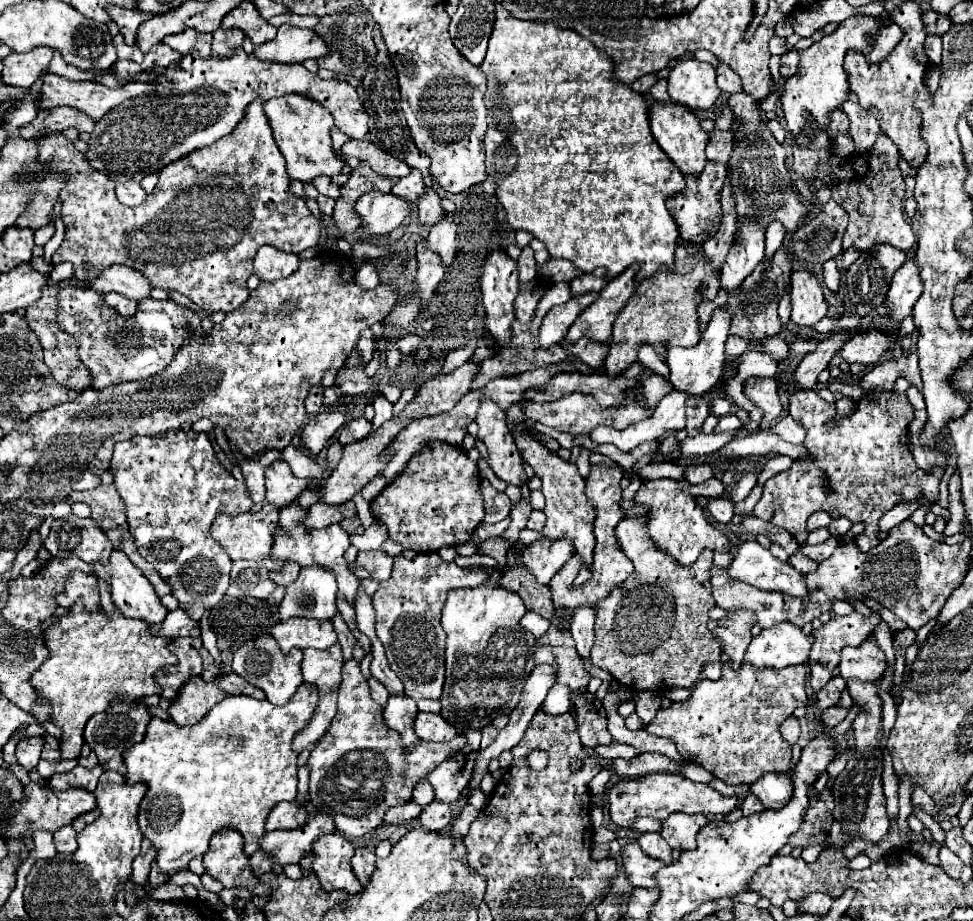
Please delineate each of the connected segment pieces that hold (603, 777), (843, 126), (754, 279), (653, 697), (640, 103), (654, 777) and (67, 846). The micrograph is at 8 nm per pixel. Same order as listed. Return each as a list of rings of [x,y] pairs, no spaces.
[[[602,769],[602,771],[594,777],[594,781],[590,783],[590,789],[592,789],[591,802],[593,804],[602,803],[602,795],[604,795],[604,789],[606,789],[606,783],[610,781],[610,777],[612,777],[612,771],[610,771],[610,769]]]
[[[834,111],[830,115],[830,137],[834,139],[838,133],[848,133],[848,125],[850,125],[850,121],[848,121],[846,113],[844,111]]]
[[[780,247],[772,255],[772,261],[768,267],[764,267],[764,263],[760,263],[756,267],[756,271],[752,275],[748,275],[748,279],[744,279],[744,283],[740,285],[740,291],[736,291],[736,295],[724,295],[724,291],[718,291],[716,299],[700,301],[700,307],[698,307],[700,329],[704,331],[704,327],[708,325],[708,319],[712,319],[712,311],[716,311],[716,307],[732,305],[730,335],[740,335],[740,337],[748,337],[748,339],[762,339],[766,335],[778,335],[782,331],[780,321],[778,321],[778,303],[790,283],[790,275],[792,275],[792,255],[790,255],[788,247]]]
[[[636,691],[632,697],[636,701],[636,715],[642,719],[642,725],[648,725],[662,705],[662,695],[656,691]]]
[[[496,3],[494,7],[496,7],[496,21],[490,35],[486,59],[480,65],[480,69],[488,77],[488,89],[484,97],[488,109],[488,131],[484,137],[484,145],[486,145],[486,169],[488,175],[492,175],[498,183],[496,197],[500,199],[500,203],[508,213],[508,223],[514,229],[524,229],[532,233],[536,239],[544,241],[552,257],[574,261],[574,265],[584,273],[592,273],[596,267],[606,267],[608,277],[612,279],[612,275],[620,275],[632,263],[639,263],[640,270],[636,274],[635,281],[641,283],[654,275],[660,265],[673,269],[675,251],[678,247],[678,227],[666,209],[666,195],[674,195],[682,191],[686,187],[686,181],[684,175],[680,175],[678,167],[674,167],[674,163],[664,155],[664,151],[654,141],[650,133],[650,121],[648,121],[650,111],[644,97],[636,93],[630,85],[620,83],[614,77],[614,63],[610,61],[610,57],[604,51],[600,51],[592,41],[584,39],[582,35],[576,35],[576,31],[564,31],[556,23],[520,21],[512,17],[500,3]]]
[[[650,773],[638,779],[618,781],[608,789],[608,813],[610,821],[616,827],[626,829],[636,817],[654,817],[654,819],[668,819],[672,813],[706,813],[706,815],[726,815],[736,809],[736,797],[722,797],[706,783],[694,783],[684,775],[672,773]]]
[[[72,825],[60,827],[60,831],[54,833],[54,843],[58,853],[74,853],[78,849],[78,843],[76,843],[76,831],[72,829]]]

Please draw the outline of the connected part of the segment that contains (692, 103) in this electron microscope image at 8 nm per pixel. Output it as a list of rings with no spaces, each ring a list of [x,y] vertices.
[[[698,59],[678,63],[668,75],[668,95],[674,103],[694,109],[710,109],[720,97],[716,69]]]

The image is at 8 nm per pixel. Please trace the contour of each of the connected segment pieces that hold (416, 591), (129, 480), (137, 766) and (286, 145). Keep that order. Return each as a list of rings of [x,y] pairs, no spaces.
[[[436,551],[418,553],[414,559],[406,559],[402,555],[394,557],[394,569],[390,579],[380,583],[380,589],[372,597],[372,605],[376,609],[376,635],[384,645],[388,665],[404,683],[404,691],[412,699],[440,699],[444,685],[444,649],[446,649],[446,633],[440,625],[440,613],[446,603],[446,595],[458,587],[476,587],[488,579],[484,569],[466,571],[456,563],[444,561]]]
[[[168,431],[168,435],[154,435],[154,437],[132,437],[128,441],[122,441],[122,443],[116,443],[114,447],[114,459],[112,459],[112,473],[114,473],[114,485],[118,487],[118,493],[120,497],[124,499],[126,503],[126,515],[128,515],[128,525],[130,525],[130,531],[132,531],[132,537],[134,537],[134,543],[140,551],[140,555],[152,563],[156,567],[156,571],[162,575],[162,579],[172,587],[172,593],[174,597],[180,601],[180,607],[192,617],[192,619],[202,619],[204,611],[210,609],[210,607],[216,607],[222,597],[226,595],[226,589],[228,589],[228,579],[230,579],[230,565],[232,565],[232,559],[228,557],[228,553],[220,547],[220,543],[216,543],[210,535],[210,525],[212,521],[220,515],[220,513],[228,513],[228,515],[238,515],[238,513],[246,513],[250,511],[250,507],[254,505],[252,499],[248,499],[248,489],[244,487],[244,481],[238,481],[234,479],[234,475],[220,463],[210,439],[206,433],[198,433],[198,431]]]
[[[302,683],[296,695],[282,707],[272,705],[268,699],[258,701],[238,695],[226,697],[192,727],[178,727],[176,723],[162,721],[158,717],[150,721],[144,741],[130,747],[124,761],[128,767],[126,779],[130,783],[144,781],[148,785],[148,793],[140,803],[138,825],[144,837],[148,837],[158,847],[156,863],[164,873],[184,869],[194,857],[204,855],[208,851],[210,837],[224,827],[232,827],[242,833],[246,841],[244,851],[248,855],[260,849],[260,839],[266,833],[264,823],[272,807],[280,801],[292,801],[298,795],[298,753],[292,751],[292,735],[300,733],[310,723],[316,703],[316,687]]]
[[[290,93],[290,95],[266,101],[264,113],[272,127],[274,141],[286,159],[286,173],[290,181],[308,183],[314,177],[320,177],[320,175],[332,177],[342,171],[344,163],[332,153],[330,129],[334,127],[334,121],[332,121],[332,115],[320,103],[304,95]]]

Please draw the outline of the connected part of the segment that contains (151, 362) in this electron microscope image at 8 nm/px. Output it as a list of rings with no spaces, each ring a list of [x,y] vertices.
[[[62,287],[58,291],[58,327],[60,331],[76,339],[78,357],[96,381],[92,383],[92,387],[98,389],[124,381],[154,377],[164,367],[168,367],[190,329],[194,329],[196,333],[204,333],[200,327],[200,319],[190,309],[166,299],[142,299],[132,317],[122,317],[106,305],[100,293],[92,295],[92,303],[86,303],[88,291],[84,291],[82,297],[76,297],[72,293],[76,291],[68,287]]]

